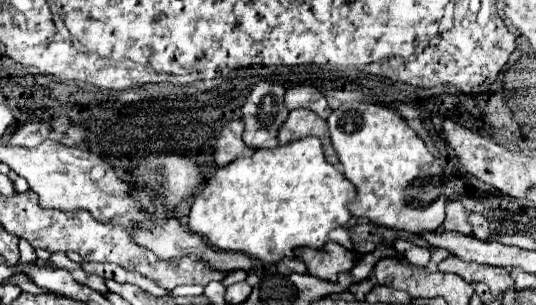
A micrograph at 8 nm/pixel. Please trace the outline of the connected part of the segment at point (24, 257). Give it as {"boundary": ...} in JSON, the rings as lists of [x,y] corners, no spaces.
{"boundary":[[[20,238],[18,243],[18,249],[20,254],[19,263],[35,264],[37,256],[35,254],[34,248],[27,240]]]}

